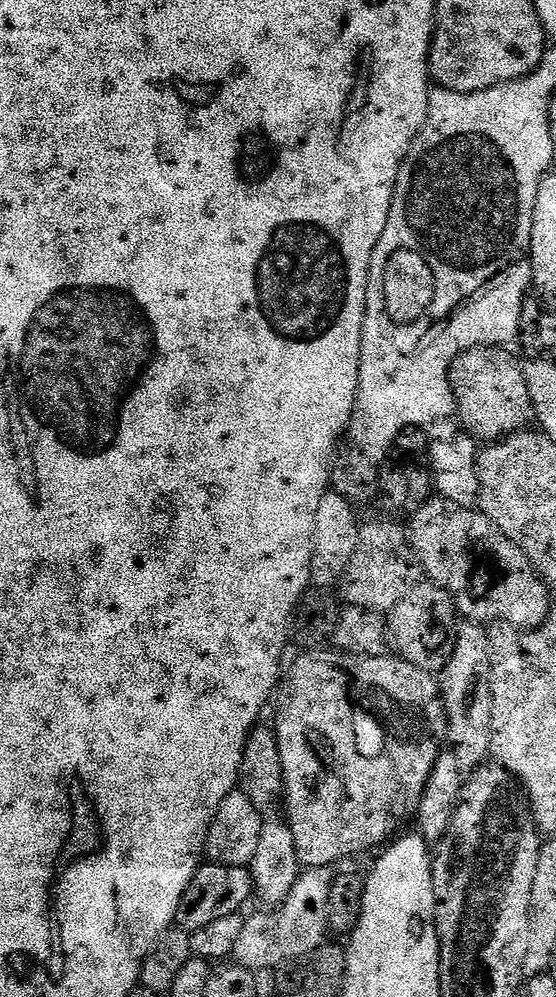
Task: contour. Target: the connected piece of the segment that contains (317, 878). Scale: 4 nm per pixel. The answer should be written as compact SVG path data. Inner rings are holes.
M326 867L307 868L291 887L290 894L279 905L276 928L266 926L264 915L254 914L244 921L242 935L233 952L233 959L251 972L271 970L280 965L311 957L324 942L330 924L330 910L326 907L331 901L331 869Z

